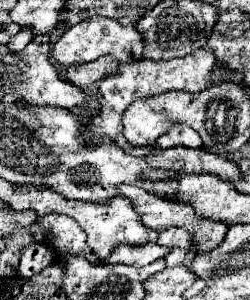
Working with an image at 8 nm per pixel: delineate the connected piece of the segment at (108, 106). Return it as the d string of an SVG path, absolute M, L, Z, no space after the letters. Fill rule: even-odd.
M210 47L198 49L198 51L194 51L186 57L180 57L180 59L168 59L168 61L144 59L144 61L134 61L134 63L128 63L128 65L120 65L116 69L116 73L102 79L100 85L98 85L102 111L100 111L98 119L92 121L94 127L88 127L88 137L90 139L100 139L100 137L108 135L112 141L122 145L122 149L130 151L130 143L122 135L122 113L126 111L126 107L130 103L134 103L136 99L156 97L156 95L170 93L170 91L200 93L200 91L208 89L210 85L214 85L214 81L212 81L214 69L216 69L216 57L214 57Z

